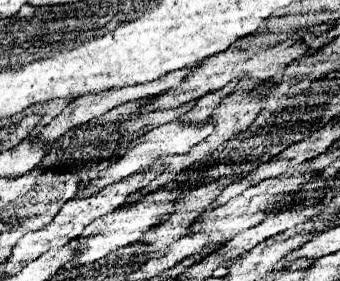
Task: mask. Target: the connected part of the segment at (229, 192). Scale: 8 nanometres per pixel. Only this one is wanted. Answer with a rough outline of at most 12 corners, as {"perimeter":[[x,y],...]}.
{"perimeter":[[243,179],[229,185],[213,203],[219,207],[243,191]]}

